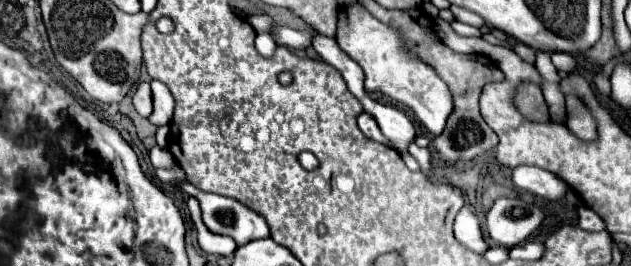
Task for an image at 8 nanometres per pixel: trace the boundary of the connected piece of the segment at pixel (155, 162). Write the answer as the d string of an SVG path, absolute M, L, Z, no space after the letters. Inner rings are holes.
M154 146L149 152L150 160L154 168L170 169L174 166L174 158L168 148Z

